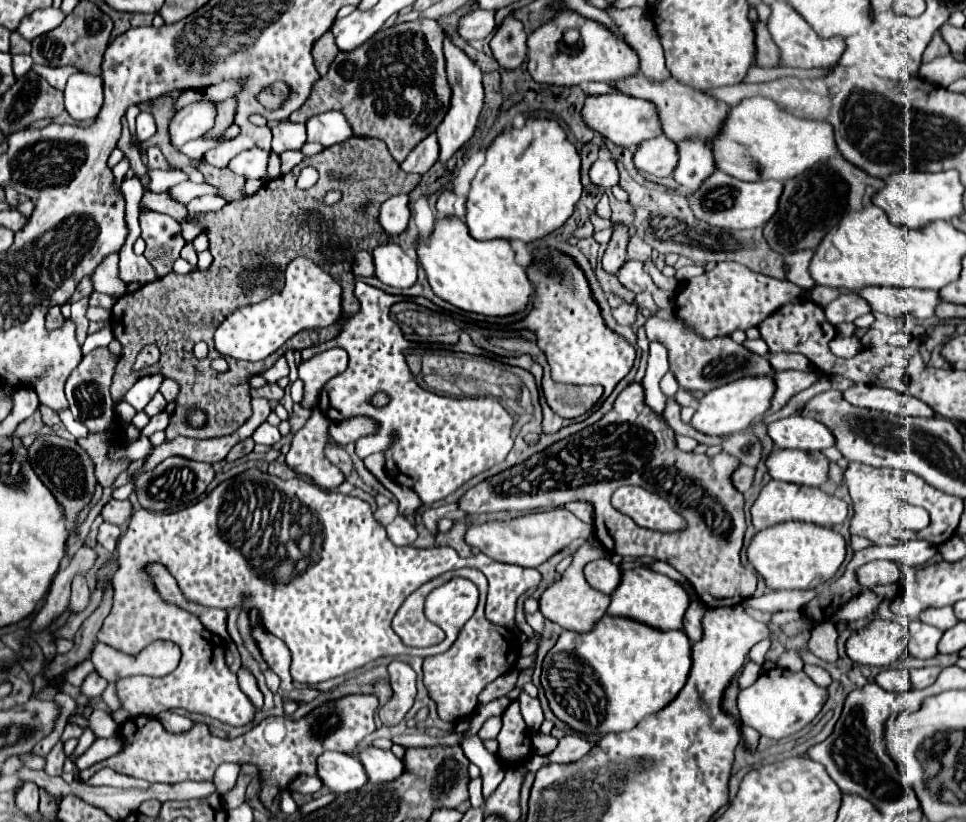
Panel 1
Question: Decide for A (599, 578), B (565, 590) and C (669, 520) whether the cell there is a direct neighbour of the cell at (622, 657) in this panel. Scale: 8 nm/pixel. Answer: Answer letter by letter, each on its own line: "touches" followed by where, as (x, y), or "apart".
A: apart
B: touches (585, 631)
C: apart

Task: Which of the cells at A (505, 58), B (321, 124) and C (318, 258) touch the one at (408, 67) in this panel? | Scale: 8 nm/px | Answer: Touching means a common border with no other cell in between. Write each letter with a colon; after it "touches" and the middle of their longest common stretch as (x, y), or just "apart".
A: apart
B: touches (337, 111)
C: touches (383, 141)

